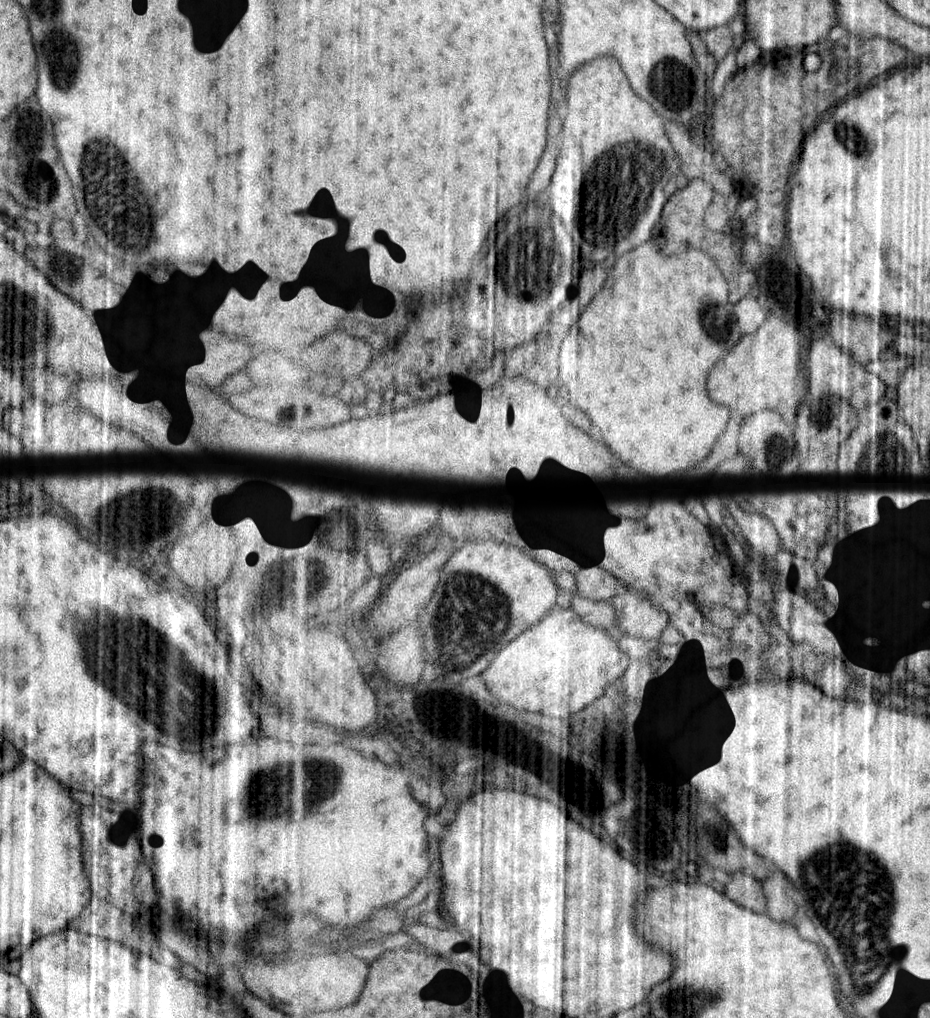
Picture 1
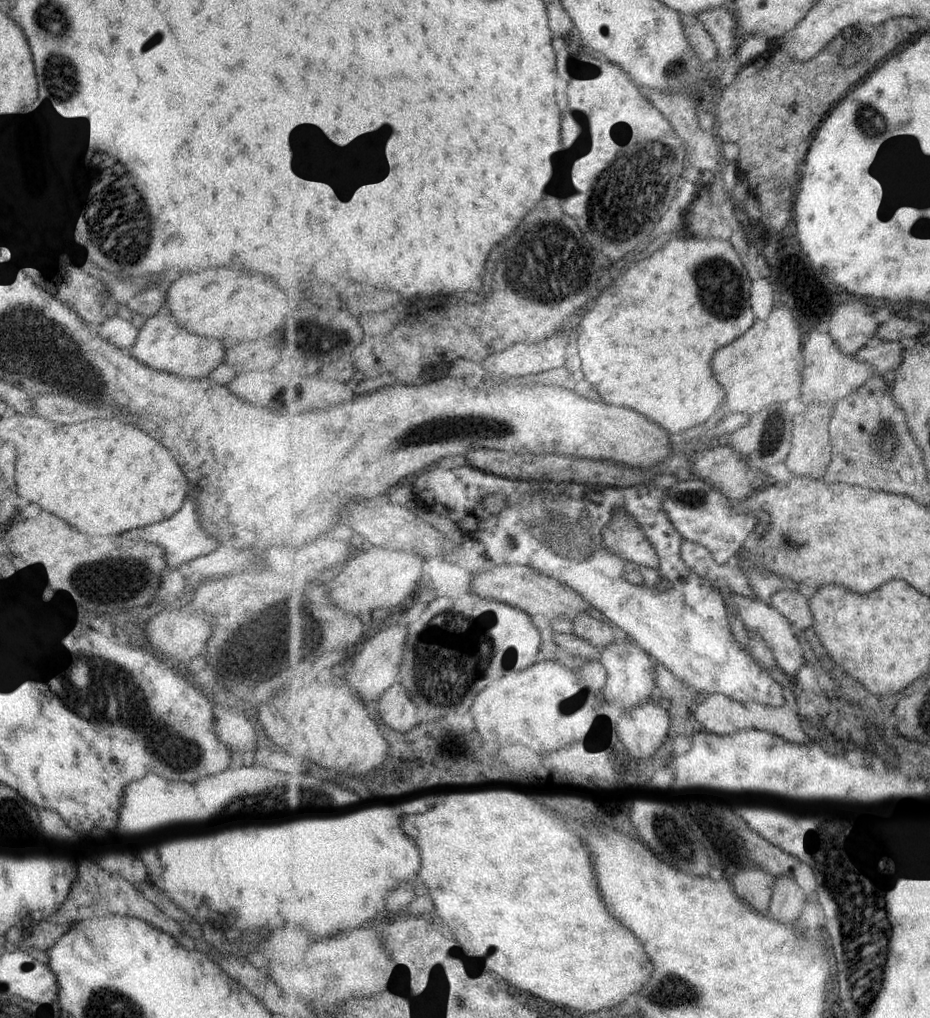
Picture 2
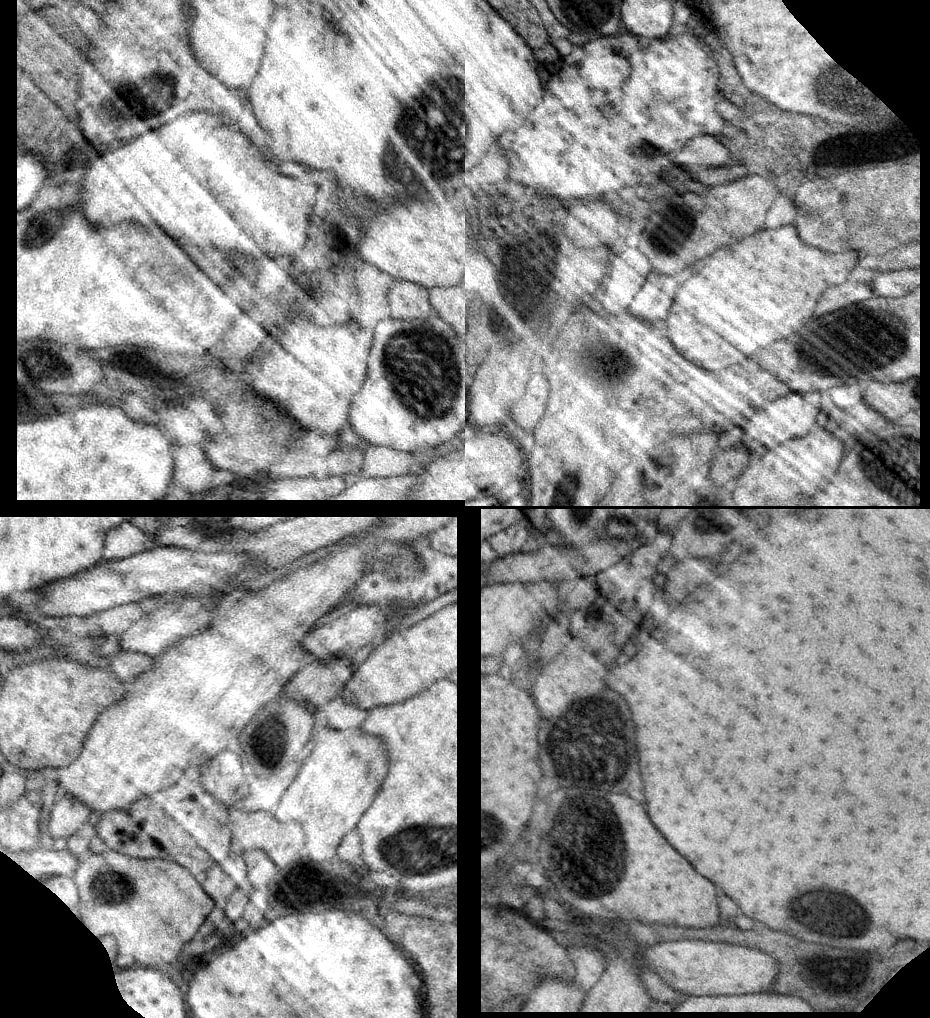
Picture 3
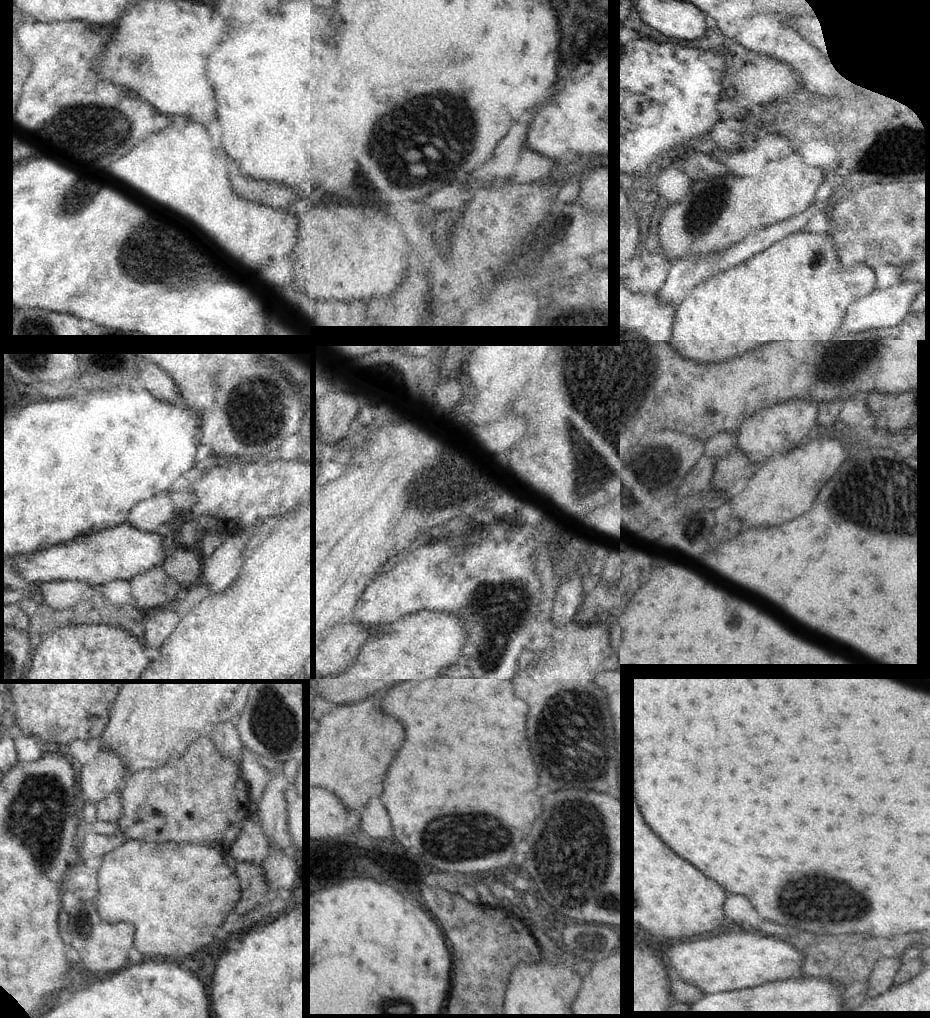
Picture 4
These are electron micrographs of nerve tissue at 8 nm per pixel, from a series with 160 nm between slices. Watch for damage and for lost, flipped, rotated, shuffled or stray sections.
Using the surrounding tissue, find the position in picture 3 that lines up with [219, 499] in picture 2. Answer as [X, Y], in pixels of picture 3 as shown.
[650, 367]

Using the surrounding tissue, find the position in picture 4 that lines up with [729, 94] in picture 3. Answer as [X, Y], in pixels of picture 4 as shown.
[758, 96]

